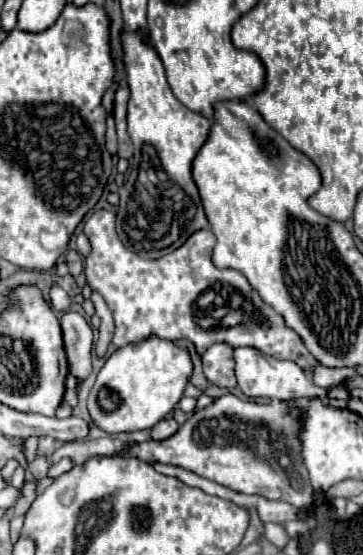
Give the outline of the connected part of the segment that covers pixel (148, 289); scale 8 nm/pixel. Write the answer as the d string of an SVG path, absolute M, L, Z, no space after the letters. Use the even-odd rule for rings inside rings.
M96 211L86 221L84 233L92 243L92 253L86 257L84 273L86 283L104 297L114 315L116 331L112 343L116 347L140 343L156 335L168 341L186 339L196 347L198 355L204 355L214 343L228 343L230 347L254 347L274 359L290 359L306 373L318 365L304 347L304 341L292 329L284 327L282 317L260 299L240 271L214 267L212 249L216 237L210 229L196 231L174 253L160 259L142 259L122 245L114 219L116 215L112 211ZM230 311L242 315L238 325L230 327L222 323Z

